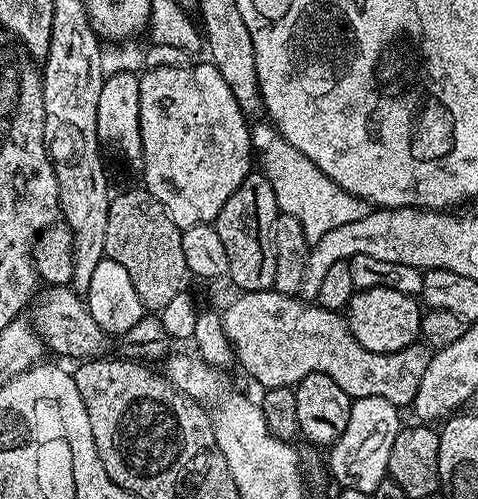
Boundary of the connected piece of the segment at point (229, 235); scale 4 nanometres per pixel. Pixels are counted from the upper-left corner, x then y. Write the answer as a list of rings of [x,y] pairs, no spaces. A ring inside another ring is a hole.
[[[259,170],[250,171],[249,176],[243,178],[239,190],[227,198],[227,206],[219,210],[215,227],[227,250],[227,280],[241,292],[268,292],[272,289],[275,282],[273,227],[278,211],[275,190],[271,190],[271,182],[267,182]]]

